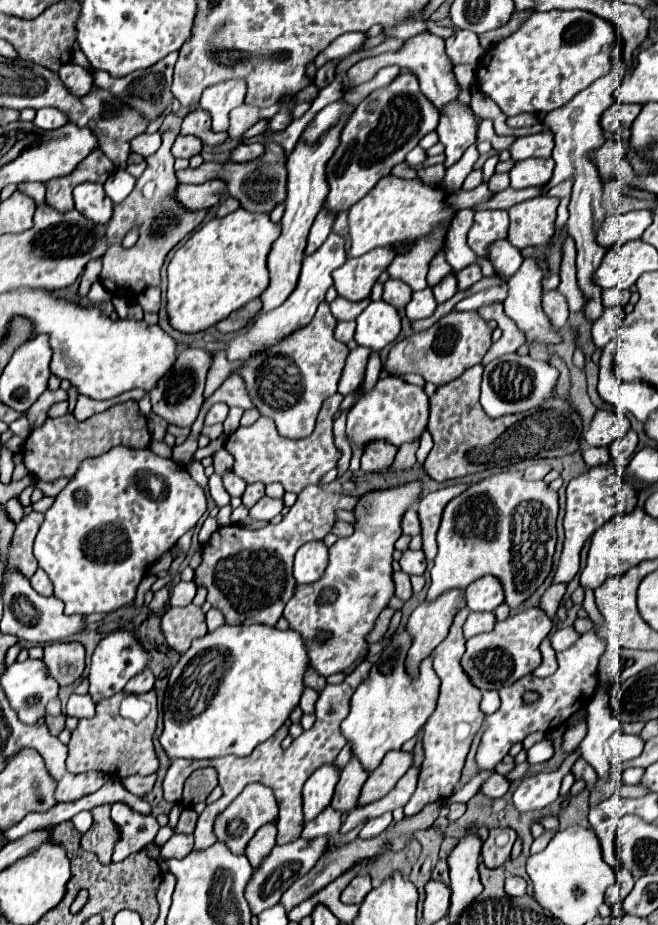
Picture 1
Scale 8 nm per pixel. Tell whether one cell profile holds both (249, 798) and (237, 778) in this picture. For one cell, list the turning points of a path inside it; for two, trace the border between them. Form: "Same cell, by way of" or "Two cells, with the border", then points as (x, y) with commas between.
Two cells, with the border (224, 810), (242, 793), (246, 785), (253, 782), (262, 783), (262, 785), (267, 785), (270, 789), (273, 789), (277, 803)

